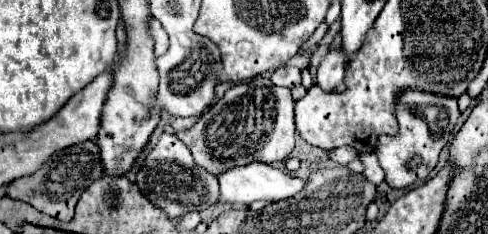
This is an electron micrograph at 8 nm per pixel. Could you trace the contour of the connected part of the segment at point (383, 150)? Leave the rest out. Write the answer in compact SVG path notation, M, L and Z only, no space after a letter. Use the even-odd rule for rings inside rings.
M402 89L394 103L394 115L398 119L398 133L380 135L376 143L376 155L386 173L386 183L394 189L402 189L430 175L430 171L438 163L438 155L442 147L448 143L452 135L452 129L460 117L460 109L458 109L456 97L438 95L430 91L420 91L420 89ZM432 105L438 105L438 125L428 127L428 119L422 113L422 109Z

